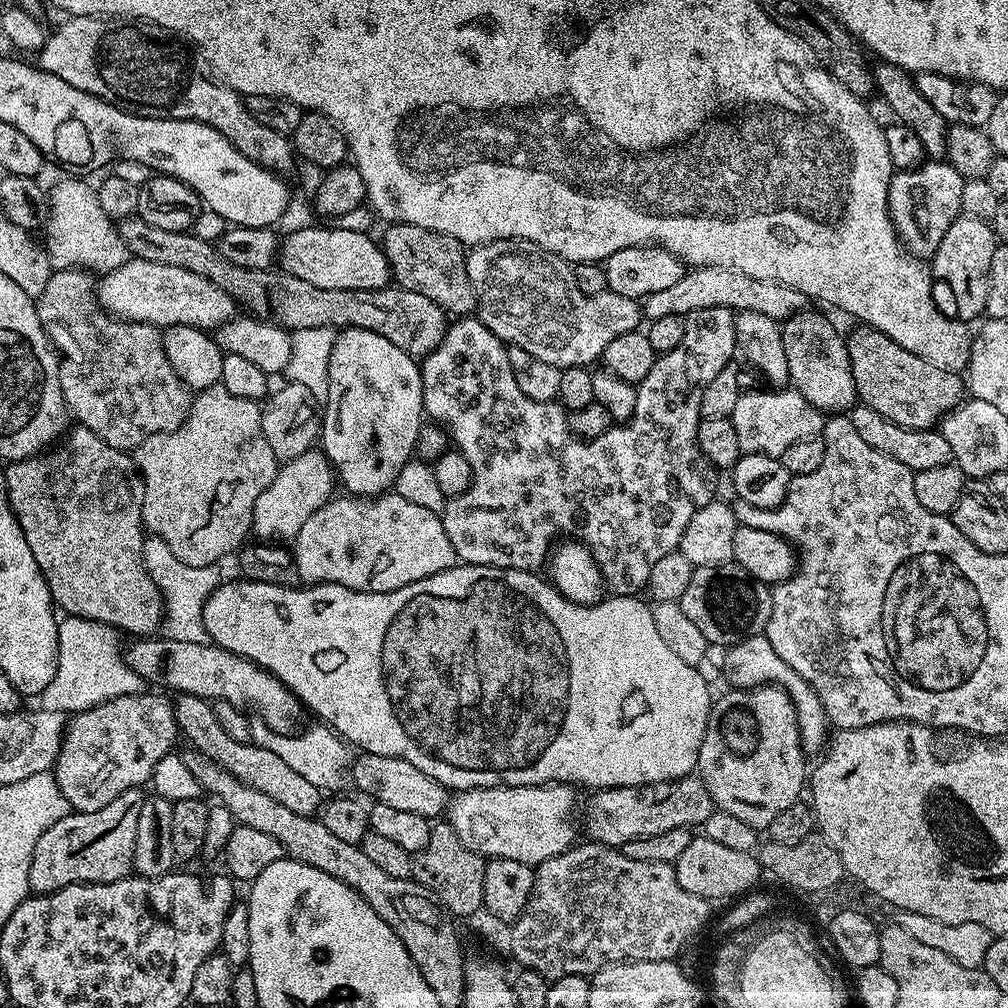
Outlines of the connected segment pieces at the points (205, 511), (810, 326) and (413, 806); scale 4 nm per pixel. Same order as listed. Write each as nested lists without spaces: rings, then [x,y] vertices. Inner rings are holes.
[[[218,383],[209,388],[201,388],[195,393],[192,409],[188,411],[188,416],[182,422],[182,426],[178,426],[169,432],[159,432],[150,438],[146,438],[146,442],[142,442],[134,450],[136,466],[140,470],[140,477],[144,480],[142,522],[151,535],[160,536],[162,542],[166,542],[166,546],[170,546],[170,550],[174,550],[174,558],[178,558],[178,562],[186,562],[186,566],[194,566],[195,568],[220,564],[223,561],[223,556],[230,555],[232,551],[233,555],[249,539],[252,532],[254,504],[258,502],[258,496],[262,494],[262,490],[266,490],[266,486],[270,486],[270,482],[274,482],[278,467],[274,450],[270,450],[270,442],[266,442],[266,434],[262,434],[262,414],[260,409],[261,405],[257,401],[250,398],[237,398],[235,394],[230,394],[230,390],[226,390],[224,384]]]
[[[805,310],[796,312],[782,324],[782,347],[786,350],[786,362],[790,366],[790,384],[795,391],[806,398],[815,408],[825,414],[840,414],[851,409],[857,403],[858,397],[854,386],[852,363],[848,353],[848,341],[820,312]]]
[[[360,754],[350,769],[351,779],[377,804],[385,804],[394,810],[407,810],[410,814],[422,814],[429,818],[445,811],[450,803],[449,789],[438,783],[430,774],[422,774],[418,766],[410,766],[402,758],[390,758],[378,754]]]

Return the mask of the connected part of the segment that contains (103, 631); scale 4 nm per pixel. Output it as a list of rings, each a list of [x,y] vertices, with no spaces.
[[[65,615],[56,625],[58,658],[50,686],[40,693],[39,707],[45,712],[75,714],[123,696],[139,696],[146,681],[124,662],[117,629],[81,616]]]

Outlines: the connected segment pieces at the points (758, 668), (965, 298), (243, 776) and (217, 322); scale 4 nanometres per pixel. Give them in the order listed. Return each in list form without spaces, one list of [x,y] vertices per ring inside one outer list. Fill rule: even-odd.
[[[746,636],[736,641],[727,649],[728,657],[724,660],[724,668],[728,671],[729,685],[737,688],[754,688],[761,684],[775,684],[788,693],[792,704],[796,708],[796,717],[800,727],[800,745],[805,753],[819,753],[825,747],[830,736],[828,716],[824,713],[822,702],[818,694],[774,652],[767,636]]]
[[[963,214],[946,230],[942,242],[938,242],[938,250],[930,257],[930,272],[948,287],[956,303],[955,319],[972,322],[975,316],[985,315],[986,294],[990,294],[990,261],[997,243],[996,232],[989,221]]]
[[[180,694],[175,697],[172,709],[179,735],[183,739],[185,736],[195,751],[222,766],[230,774],[234,774],[238,782],[250,786],[250,790],[262,790],[262,794],[275,798],[280,805],[294,810],[294,814],[316,816],[321,811],[321,789],[306,782],[302,774],[290,770],[290,766],[286,766],[286,762],[282,762],[282,758],[278,758],[278,754],[274,754],[272,750],[266,750],[251,742],[234,742],[234,738],[230,738],[230,734],[226,734],[226,730],[218,726],[218,718],[214,718],[214,710],[209,701],[203,700],[201,696]]]
[[[129,258],[122,266],[103,273],[96,286],[100,305],[121,320],[154,324],[163,330],[170,326],[194,326],[205,330],[221,328],[237,315],[238,306],[230,294],[222,294],[214,282],[206,282],[190,270],[178,266],[161,266],[159,262],[146,262]]]

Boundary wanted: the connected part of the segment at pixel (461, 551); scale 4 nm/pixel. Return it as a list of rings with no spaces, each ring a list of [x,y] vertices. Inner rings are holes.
[[[710,306],[710,310],[694,310],[689,316],[684,317],[682,342],[678,342],[678,346],[674,346],[674,350],[659,353],[654,366],[650,366],[650,374],[646,374],[646,378],[642,378],[642,382],[636,385],[638,402],[634,402],[634,414],[631,418],[626,422],[617,423],[610,430],[606,430],[606,434],[602,434],[598,438],[582,440],[570,430],[568,412],[560,403],[556,400],[534,402],[534,398],[526,398],[526,394],[522,394],[522,390],[518,390],[518,382],[514,382],[514,370],[510,370],[508,348],[503,340],[498,339],[478,318],[453,319],[448,325],[442,342],[428,356],[423,357],[420,364],[420,377],[422,378],[425,417],[444,429],[450,437],[451,443],[466,458],[472,471],[472,481],[468,489],[462,494],[451,497],[445,503],[442,513],[446,534],[450,537],[457,557],[466,564],[536,572],[545,567],[554,542],[561,538],[571,538],[573,541],[585,544],[592,551],[592,556],[596,560],[596,565],[600,567],[600,575],[603,576],[605,585],[609,589],[612,588],[611,591],[615,595],[634,596],[643,593],[648,587],[650,569],[662,558],[666,558],[666,554],[679,549],[682,534],[686,530],[686,526],[690,526],[690,518],[694,518],[694,514],[698,514],[698,510],[705,508],[710,501],[717,499],[716,476],[718,476],[718,472],[712,467],[712,463],[704,457],[698,446],[698,426],[702,419],[700,407],[706,386],[710,386],[710,382],[721,373],[724,367],[733,363],[734,357],[737,355],[735,343],[730,342],[729,336],[734,333],[735,321],[732,309],[722,306]]]

